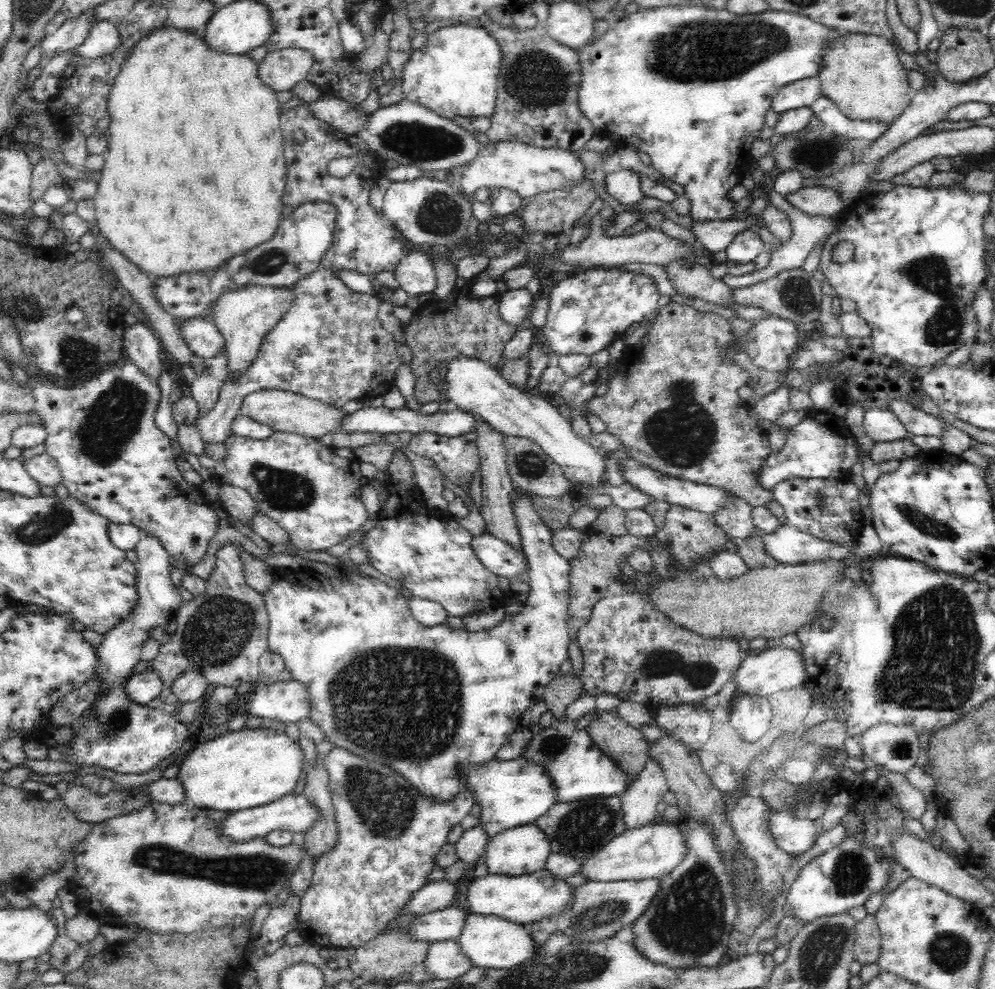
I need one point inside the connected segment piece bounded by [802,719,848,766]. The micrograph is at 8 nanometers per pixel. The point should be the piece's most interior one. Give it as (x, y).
(832, 733)

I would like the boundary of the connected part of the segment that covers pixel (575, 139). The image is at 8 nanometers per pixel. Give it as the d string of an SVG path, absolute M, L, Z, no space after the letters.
M498 23L491 26L491 36L499 45L502 67L497 80L497 100L491 126L486 135L492 143L497 141L518 141L533 147L558 147L577 153L584 142L595 134L595 128L588 118L582 115L577 94L581 82L580 61L572 47L566 47L553 40L546 31L536 29L512 29Z

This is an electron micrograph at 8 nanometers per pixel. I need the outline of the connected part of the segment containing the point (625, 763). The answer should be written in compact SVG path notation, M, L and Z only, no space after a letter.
M615 709L592 715L586 731L603 754L629 775L630 783L648 760L648 741L637 728L619 718Z

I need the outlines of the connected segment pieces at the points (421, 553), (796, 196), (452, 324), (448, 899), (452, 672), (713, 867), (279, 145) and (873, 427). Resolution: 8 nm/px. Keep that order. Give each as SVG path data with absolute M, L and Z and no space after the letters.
M401 451L392 454L388 466L386 466L387 479L382 484L388 491L388 496L380 504L380 516L376 525L364 533L360 546L366 551L368 565L378 570L380 574L398 581L400 585L410 591L413 597L426 599L438 603L448 616L457 616L463 619L465 616L476 616L482 612L490 612L496 608L504 607L514 601L514 593L511 590L508 578L498 577L482 565L471 548L473 536L459 522L453 522L450 516L440 512L430 512L424 506L421 499L415 470L410 459Z
M800 188L796 192L783 196L786 203L792 207L809 214L810 216L834 216L839 214L844 205L840 196L828 188Z
M468 290L451 291L446 302L424 302L412 320L403 326L404 342L410 349L410 370L414 373L414 398L421 405L438 400L438 387L430 377L436 368L464 355L473 356L498 369L504 344L519 329L503 322L498 314L498 296L472 300Z
M444 880L427 883L412 895L402 914L424 915L456 904L458 889L458 883L448 883Z
M516 492L512 498L512 510L514 517L516 517L517 528L519 529L519 534L521 536L522 545L524 546L524 555L525 560L527 561L527 568L525 570L526 577L529 579L530 584L530 593L528 600L526 600L526 606L524 606L524 610L518 614L518 616L508 616L502 620L502 622L498 623L498 626L494 626L492 630L482 630L482 632L466 632L466 630L450 630L450 628L446 628L444 624L437 624L431 627L424 626L423 624L418 623L414 617L412 617L410 609L408 609L408 601L406 598L403 598L400 594L398 594L395 588L390 588L390 586L386 586L386 584L382 584L382 582L378 582L378 580L366 580L366 578L358 578L358 576L352 576L352 578L348 578L348 580L338 580L338 578L326 578L326 576L322 576L321 574L316 574L316 570L314 570L314 586L312 586L312 576L310 576L311 569L308 570L300 570L298 572L298 580L294 580L292 578L292 574L288 576L288 574L280 574L280 580L276 580L276 582L272 582L272 586L270 586L270 590L264 594L265 607L269 612L269 651L276 653L282 659L284 659L285 667L290 670L292 673L293 679L298 682L304 683L308 687L309 692L309 702L310 702L310 715L309 718L312 722L316 723L321 731L325 734L325 739L330 740L332 744L336 746L340 746L349 750L352 754L356 756L360 756L365 758L366 760L383 764L384 766L390 767L394 769L394 771L398 772L398 774L402 775L404 779L409 781L418 792L422 794L423 797L431 798L432 801L436 802L450 802L454 797L458 796L460 792L464 792L466 788L464 788L464 779L461 778L461 769L466 768L466 766L470 765L479 765L486 764L488 761L493 761L496 759L496 752L500 750L500 747L504 744L504 742L510 740L510 735L514 734L521 725L522 714L526 712L526 710L532 708L532 706L536 706L536 704L540 704L543 702L543 692L544 689L552 682L553 677L557 677L560 672L560 667L562 664L569 660L570 654L570 643L571 638L569 635L569 630L567 629L567 618L568 614L568 604L569 604L569 577L571 576L571 565L568 561L566 561L562 556L559 556L556 553L556 550L553 548L553 534L554 532L550 531L546 525L544 525L544 521L541 520L540 515L536 513L536 509L533 506L533 501L526 494L521 494L520 492Z
M690 822L681 828L686 837L687 855L670 874L660 878L659 891L630 925L631 943L640 955L669 969L714 968L724 955L733 953L730 935L738 912L733 881L709 827Z
M162 29L136 44L125 58L121 72L113 82L108 98L108 113L112 123L109 125L109 147L105 155L102 177L97 184L95 202L95 221L92 229L120 251L142 273L153 277L179 277L183 273L201 273L216 271L220 264L232 257L260 246L270 240L278 230L282 218L284 203L282 197L286 190L289 166L285 159L283 134L280 131L281 114L276 92L259 80L256 74L259 68L246 54L218 53L209 49L203 38L195 38L188 32L178 29Z
M872 407L865 412L863 425L866 434L875 442L910 440L912 434L902 421L888 408Z

